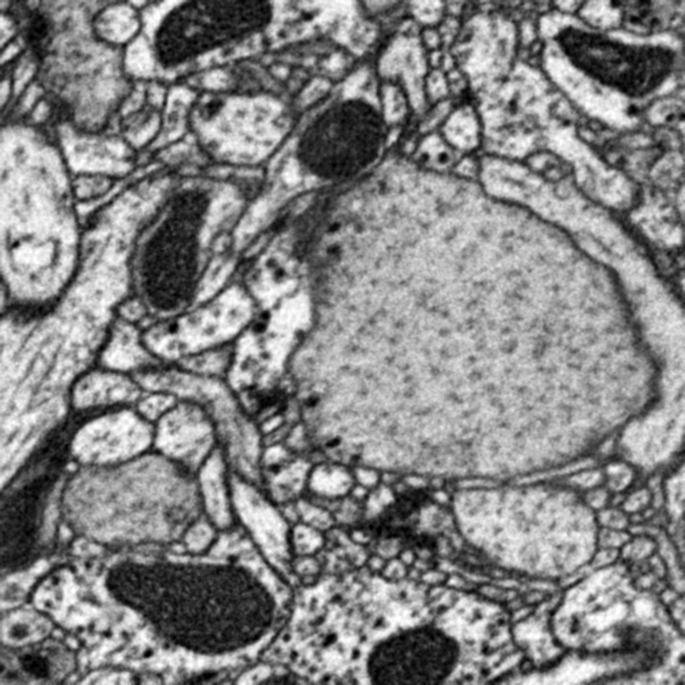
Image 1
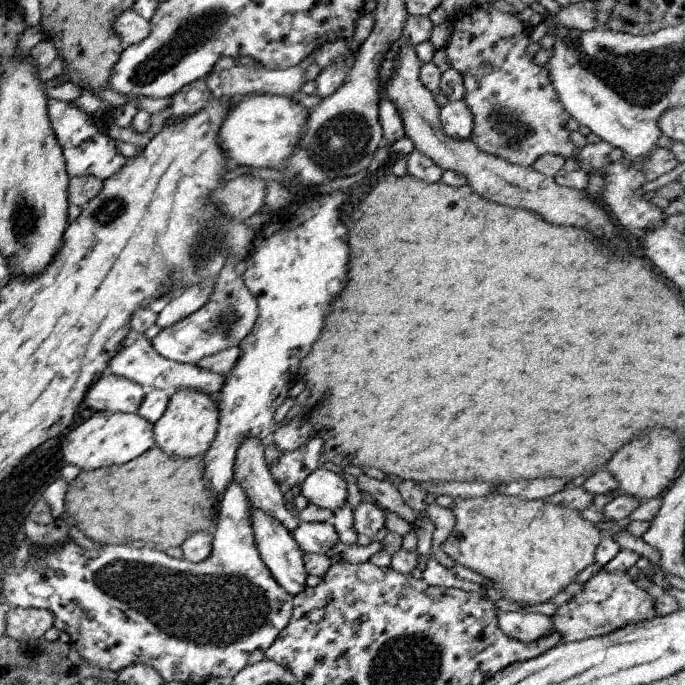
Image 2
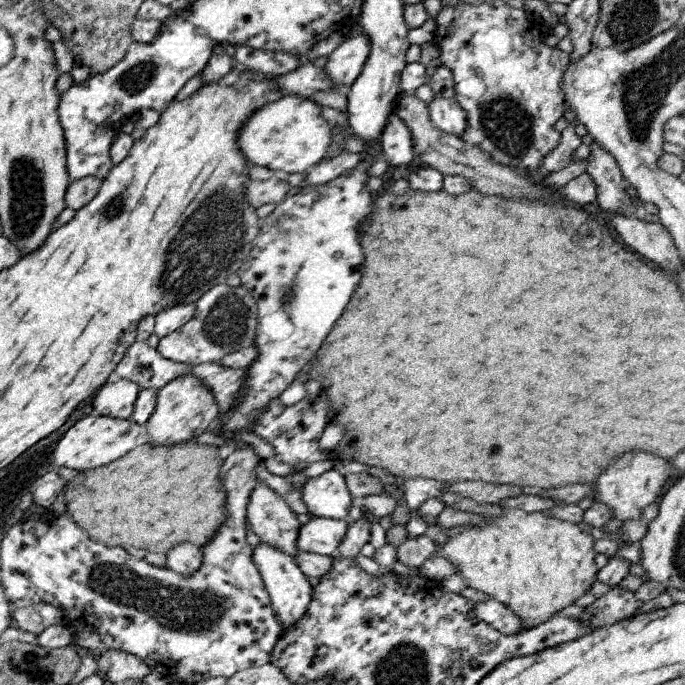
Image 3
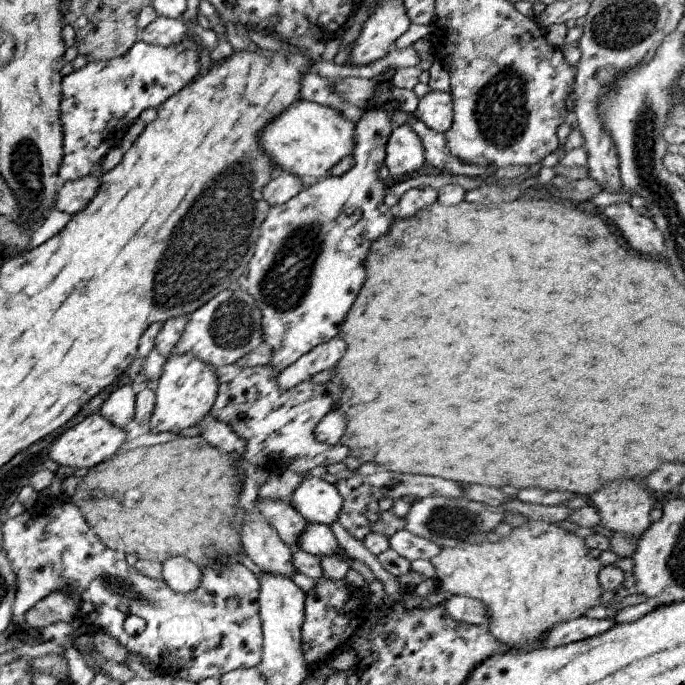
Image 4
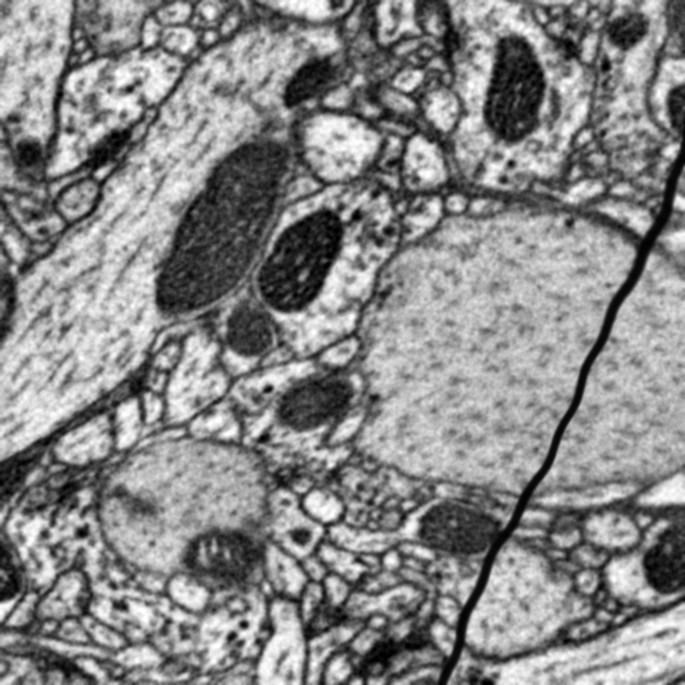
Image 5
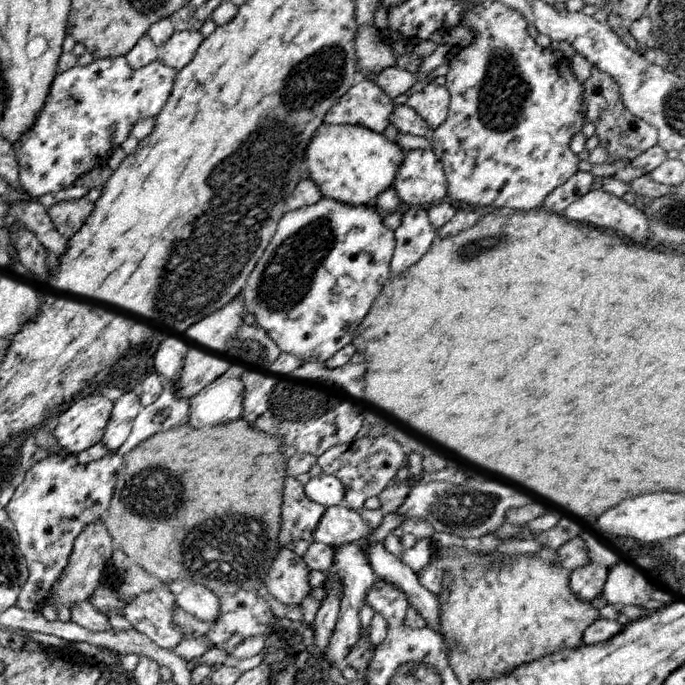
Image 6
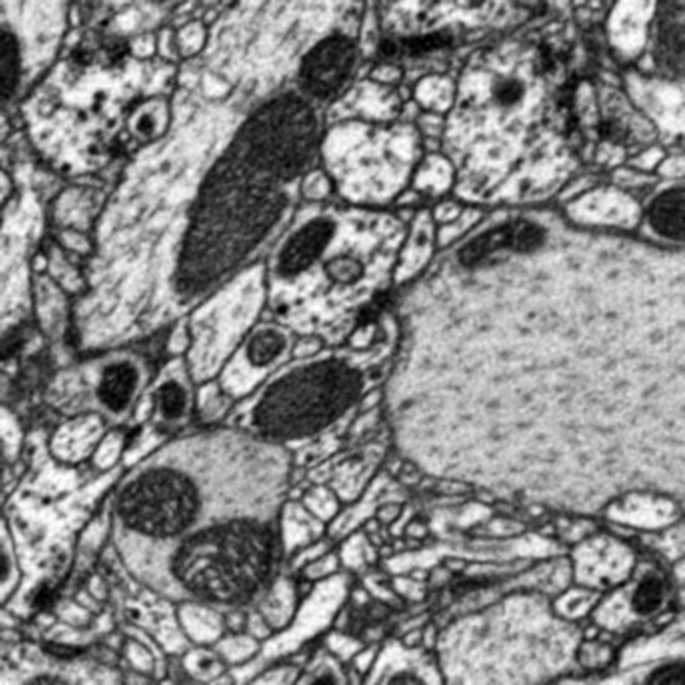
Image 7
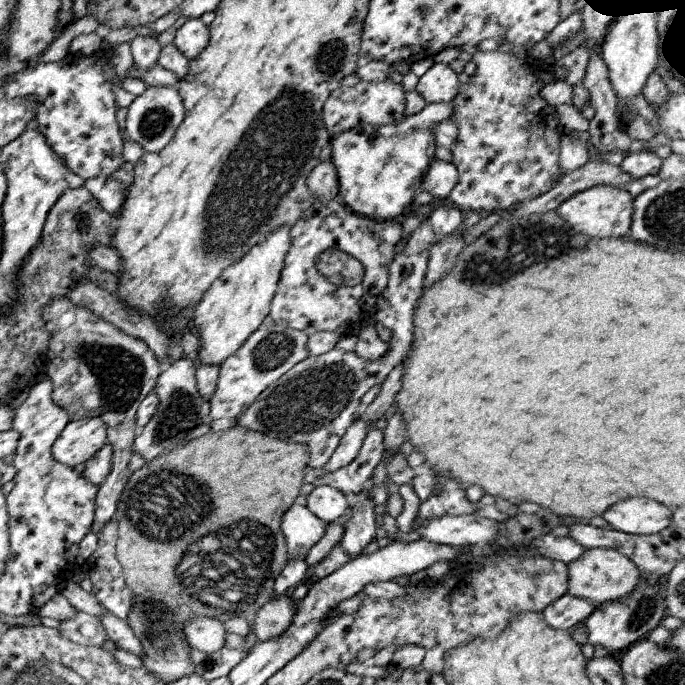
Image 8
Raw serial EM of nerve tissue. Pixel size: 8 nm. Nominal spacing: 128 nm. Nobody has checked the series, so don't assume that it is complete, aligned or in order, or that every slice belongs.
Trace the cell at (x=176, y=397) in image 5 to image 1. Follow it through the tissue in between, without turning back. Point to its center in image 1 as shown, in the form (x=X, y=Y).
(x=187, y=435)

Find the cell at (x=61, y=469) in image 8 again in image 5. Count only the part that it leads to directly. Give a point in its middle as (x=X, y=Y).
(x=52, y=531)

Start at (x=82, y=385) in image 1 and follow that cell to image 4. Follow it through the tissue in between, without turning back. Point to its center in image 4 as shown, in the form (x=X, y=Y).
(x=119, y=408)

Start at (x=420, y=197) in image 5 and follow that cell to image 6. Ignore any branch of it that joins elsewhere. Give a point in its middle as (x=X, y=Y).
(x=412, y=238)

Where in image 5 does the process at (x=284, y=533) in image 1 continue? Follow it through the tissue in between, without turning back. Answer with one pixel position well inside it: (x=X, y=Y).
(x=279, y=673)

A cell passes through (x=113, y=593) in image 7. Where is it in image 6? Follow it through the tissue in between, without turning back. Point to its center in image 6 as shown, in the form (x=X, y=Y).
(x=152, y=612)

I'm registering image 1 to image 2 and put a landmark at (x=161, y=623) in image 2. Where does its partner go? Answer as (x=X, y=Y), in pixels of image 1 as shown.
(x=161, y=623)

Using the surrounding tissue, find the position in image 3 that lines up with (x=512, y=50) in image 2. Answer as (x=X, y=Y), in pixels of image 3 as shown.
(x=512, y=50)

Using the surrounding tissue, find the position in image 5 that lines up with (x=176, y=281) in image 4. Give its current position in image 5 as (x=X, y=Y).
(x=180, y=282)

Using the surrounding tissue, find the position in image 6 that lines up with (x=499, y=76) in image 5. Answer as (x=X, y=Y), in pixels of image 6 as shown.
(x=490, y=78)

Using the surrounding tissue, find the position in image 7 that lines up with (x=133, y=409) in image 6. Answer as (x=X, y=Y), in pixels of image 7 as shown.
(x=126, y=423)

